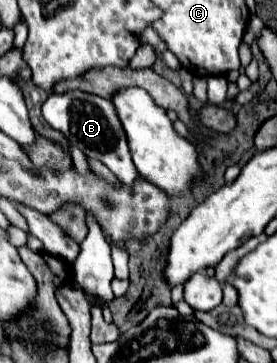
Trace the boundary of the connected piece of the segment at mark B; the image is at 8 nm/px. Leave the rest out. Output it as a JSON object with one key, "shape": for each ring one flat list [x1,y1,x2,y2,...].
{"shape":[[67,91,63,95,49,95,49,99,43,103,43,117,53,129,63,131,69,137,69,141,75,147,79,147,87,157,99,159,103,165,107,165,123,185,131,187,135,183,137,171,131,161,127,137,119,123,115,107,109,99,85,91]]}

